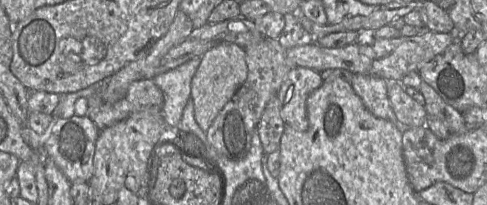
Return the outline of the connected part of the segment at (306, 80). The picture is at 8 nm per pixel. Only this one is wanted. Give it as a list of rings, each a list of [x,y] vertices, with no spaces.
[[[296,66],[288,72],[277,93],[286,126],[297,131],[308,129],[306,101],[322,83],[320,73],[310,68]]]

